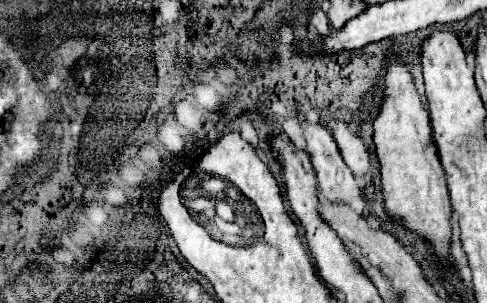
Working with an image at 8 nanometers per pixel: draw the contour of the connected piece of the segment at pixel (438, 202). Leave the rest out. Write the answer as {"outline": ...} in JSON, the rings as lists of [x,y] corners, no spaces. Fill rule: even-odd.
{"outline":[[[394,62],[388,68],[386,74],[386,100],[382,104],[382,110],[374,122],[374,144],[378,152],[378,160],[382,164],[382,196],[386,202],[386,210],[390,216],[400,218],[400,222],[430,240],[436,248],[436,254],[446,260],[448,248],[450,248],[450,236],[452,236],[452,226],[450,226],[450,198],[448,198],[448,188],[446,188],[446,176],[444,168],[438,158],[436,144],[432,142],[432,128],[430,128],[430,118],[428,112],[424,110],[420,96],[412,84],[412,76],[404,64]]]}

